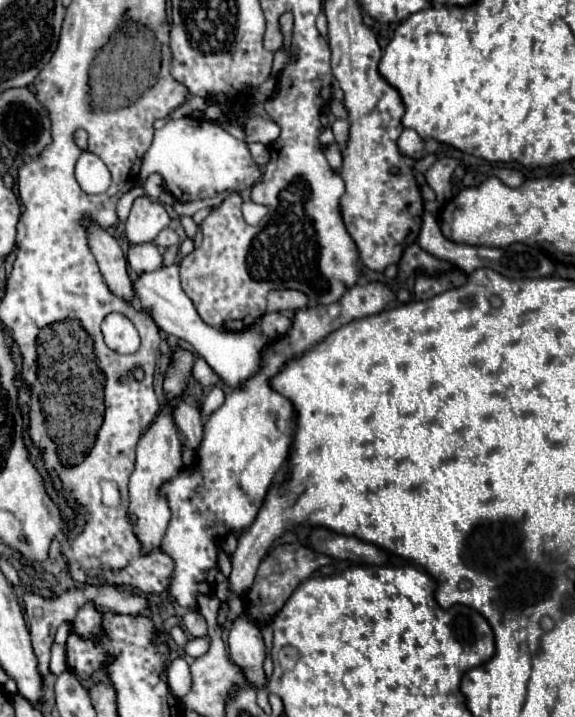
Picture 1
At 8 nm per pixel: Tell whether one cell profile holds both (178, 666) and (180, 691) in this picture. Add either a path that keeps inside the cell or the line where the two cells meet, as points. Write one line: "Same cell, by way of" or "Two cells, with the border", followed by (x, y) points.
Same cell, by way of (178, 679)

